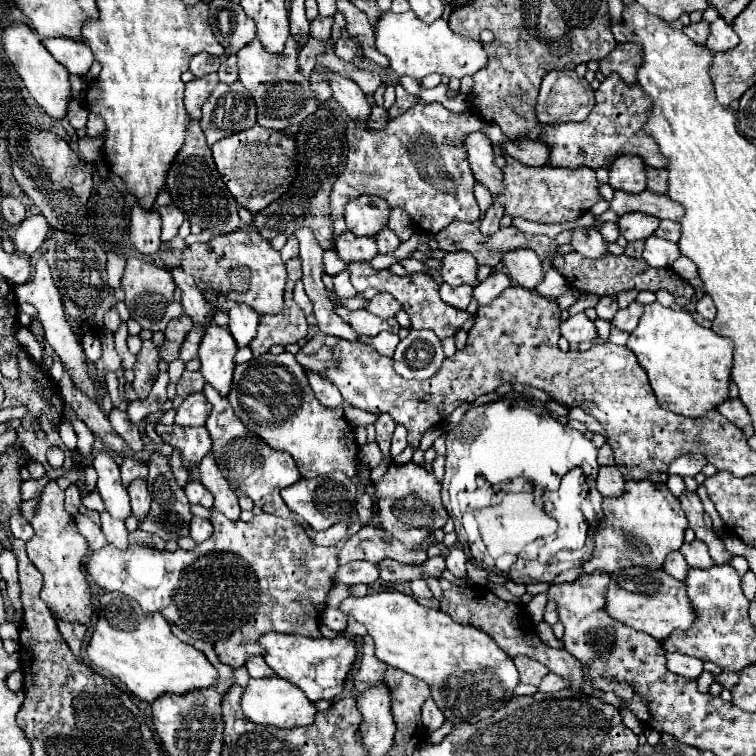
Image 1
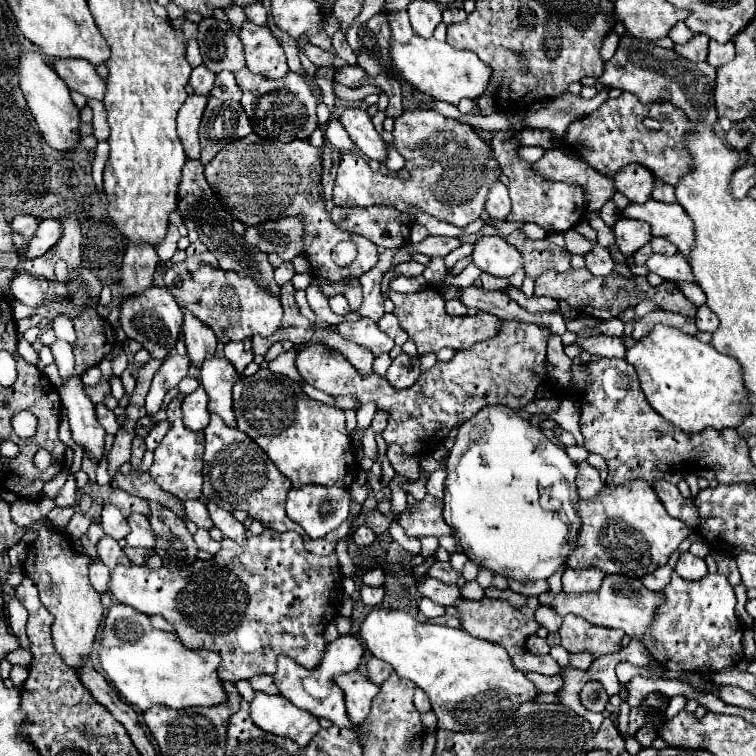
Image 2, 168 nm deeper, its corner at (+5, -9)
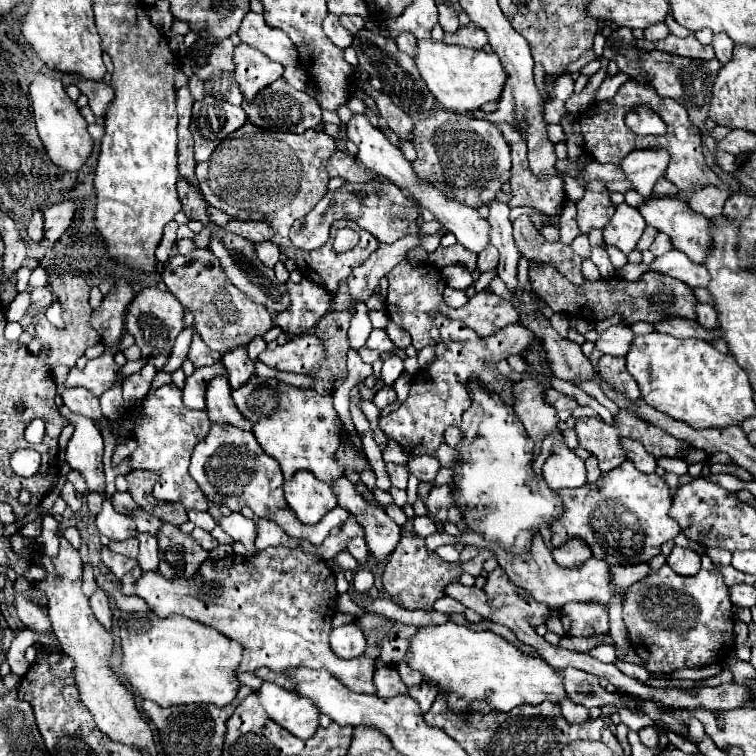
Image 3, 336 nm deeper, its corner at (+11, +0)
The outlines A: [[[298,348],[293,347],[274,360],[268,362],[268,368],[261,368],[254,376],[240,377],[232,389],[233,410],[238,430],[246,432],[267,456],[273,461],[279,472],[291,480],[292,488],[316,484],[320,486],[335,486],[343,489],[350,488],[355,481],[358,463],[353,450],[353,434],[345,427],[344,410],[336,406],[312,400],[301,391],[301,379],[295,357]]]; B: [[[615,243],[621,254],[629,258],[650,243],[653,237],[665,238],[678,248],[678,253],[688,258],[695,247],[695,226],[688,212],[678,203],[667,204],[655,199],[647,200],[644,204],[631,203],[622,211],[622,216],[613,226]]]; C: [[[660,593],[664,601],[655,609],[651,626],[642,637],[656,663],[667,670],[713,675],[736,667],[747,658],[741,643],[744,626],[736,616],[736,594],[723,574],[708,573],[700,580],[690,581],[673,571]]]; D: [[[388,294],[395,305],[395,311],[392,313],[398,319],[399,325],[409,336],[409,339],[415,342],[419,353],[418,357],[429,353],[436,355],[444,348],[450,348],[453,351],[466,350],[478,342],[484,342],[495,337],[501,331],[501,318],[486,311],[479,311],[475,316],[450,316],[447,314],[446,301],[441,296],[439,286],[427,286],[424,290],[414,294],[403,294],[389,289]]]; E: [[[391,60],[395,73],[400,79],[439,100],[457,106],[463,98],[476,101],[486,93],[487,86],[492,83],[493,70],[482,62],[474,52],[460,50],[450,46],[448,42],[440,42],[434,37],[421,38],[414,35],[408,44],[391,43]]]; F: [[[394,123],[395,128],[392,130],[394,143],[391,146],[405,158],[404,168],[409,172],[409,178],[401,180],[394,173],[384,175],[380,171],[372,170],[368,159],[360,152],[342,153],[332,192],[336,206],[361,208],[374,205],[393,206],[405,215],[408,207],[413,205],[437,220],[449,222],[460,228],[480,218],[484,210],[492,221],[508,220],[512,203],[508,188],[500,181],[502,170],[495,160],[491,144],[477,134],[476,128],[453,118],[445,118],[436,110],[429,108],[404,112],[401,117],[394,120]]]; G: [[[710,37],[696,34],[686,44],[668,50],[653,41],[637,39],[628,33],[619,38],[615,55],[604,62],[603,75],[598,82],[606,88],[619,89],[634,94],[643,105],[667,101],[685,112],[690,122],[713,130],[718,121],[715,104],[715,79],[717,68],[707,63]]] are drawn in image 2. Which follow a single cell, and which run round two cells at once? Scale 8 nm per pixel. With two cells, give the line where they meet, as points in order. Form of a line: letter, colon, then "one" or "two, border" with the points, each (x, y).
A: two, border (267, 368), (275, 374), (289, 377), (300, 383)
B: two, border (622, 215), (634, 219), (642, 219), (650, 227), (651, 233), (654, 236)
C: one
D: one
E: one
F: two, border (499, 179), (494, 182), (488, 191), (485, 202), (486, 209)
G: two, border (672, 48), (691, 61), (706, 61)

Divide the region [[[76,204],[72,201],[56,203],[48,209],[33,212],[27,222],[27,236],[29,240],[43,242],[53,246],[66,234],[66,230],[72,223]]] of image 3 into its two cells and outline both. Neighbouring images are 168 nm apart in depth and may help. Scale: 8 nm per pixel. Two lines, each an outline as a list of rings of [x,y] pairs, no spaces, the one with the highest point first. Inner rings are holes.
[[[72,201],[56,203],[43,210],[44,238],[42,240],[48,246],[59,242],[66,234],[66,230],[72,223],[76,204]]]
[[[40,210],[33,212],[32,217],[27,222],[27,236],[29,240],[42,242],[44,238],[43,214]]]

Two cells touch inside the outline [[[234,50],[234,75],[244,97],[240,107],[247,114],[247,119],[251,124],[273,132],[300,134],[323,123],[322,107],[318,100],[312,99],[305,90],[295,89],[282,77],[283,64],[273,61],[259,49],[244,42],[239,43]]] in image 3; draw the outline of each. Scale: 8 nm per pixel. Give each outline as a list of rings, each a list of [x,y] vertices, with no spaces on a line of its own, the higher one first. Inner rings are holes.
[[[241,42],[234,50],[234,75],[244,100],[252,101],[260,91],[283,75],[283,64],[273,61],[252,45]]]
[[[282,76],[260,91],[260,94],[257,94],[252,101],[241,102],[240,107],[247,114],[247,119],[251,124],[273,132],[300,134],[323,123],[321,119],[322,107],[320,107],[318,100],[312,99],[305,90],[295,89]]]

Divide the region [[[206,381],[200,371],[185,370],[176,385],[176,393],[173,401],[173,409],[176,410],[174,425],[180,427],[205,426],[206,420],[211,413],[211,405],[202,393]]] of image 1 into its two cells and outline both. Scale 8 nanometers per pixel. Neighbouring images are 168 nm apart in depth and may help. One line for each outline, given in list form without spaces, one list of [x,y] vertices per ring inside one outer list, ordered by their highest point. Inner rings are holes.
[[[185,370],[176,385],[176,393],[173,401],[173,409],[178,409],[184,399],[193,393],[202,392],[206,381],[200,371]]]
[[[202,392],[193,393],[184,399],[176,410],[174,425],[180,427],[205,426],[211,413],[211,405]]]

